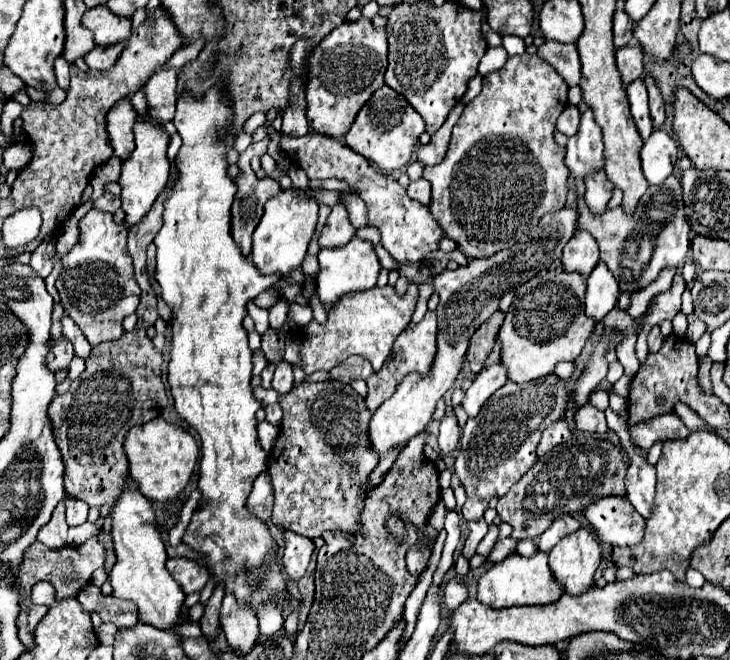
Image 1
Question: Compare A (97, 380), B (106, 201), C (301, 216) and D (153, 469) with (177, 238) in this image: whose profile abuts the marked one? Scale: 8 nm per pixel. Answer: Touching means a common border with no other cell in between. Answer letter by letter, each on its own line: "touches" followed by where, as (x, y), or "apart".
A: touches (161, 219)
B: apart
C: touches (258, 272)
D: touches (199, 456)

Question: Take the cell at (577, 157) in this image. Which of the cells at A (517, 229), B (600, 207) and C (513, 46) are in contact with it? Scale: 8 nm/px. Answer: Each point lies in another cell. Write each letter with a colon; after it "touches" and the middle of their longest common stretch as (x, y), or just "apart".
A: touches (563, 161)
B: touches (593, 173)
C: apart

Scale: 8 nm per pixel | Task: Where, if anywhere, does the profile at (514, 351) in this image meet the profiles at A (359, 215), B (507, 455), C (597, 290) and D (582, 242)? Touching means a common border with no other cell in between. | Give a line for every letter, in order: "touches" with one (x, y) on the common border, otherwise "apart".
A: apart
B: touches (529, 380)
C: touches (584, 306)
D: touches (573, 272)

